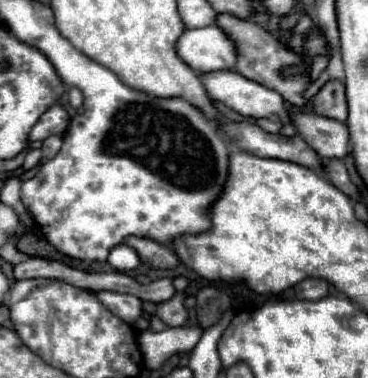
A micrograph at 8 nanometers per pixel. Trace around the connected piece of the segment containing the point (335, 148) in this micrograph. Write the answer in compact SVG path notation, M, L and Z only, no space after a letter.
M311 111L291 113L289 123L323 159L343 159L349 153L349 131L345 123Z

